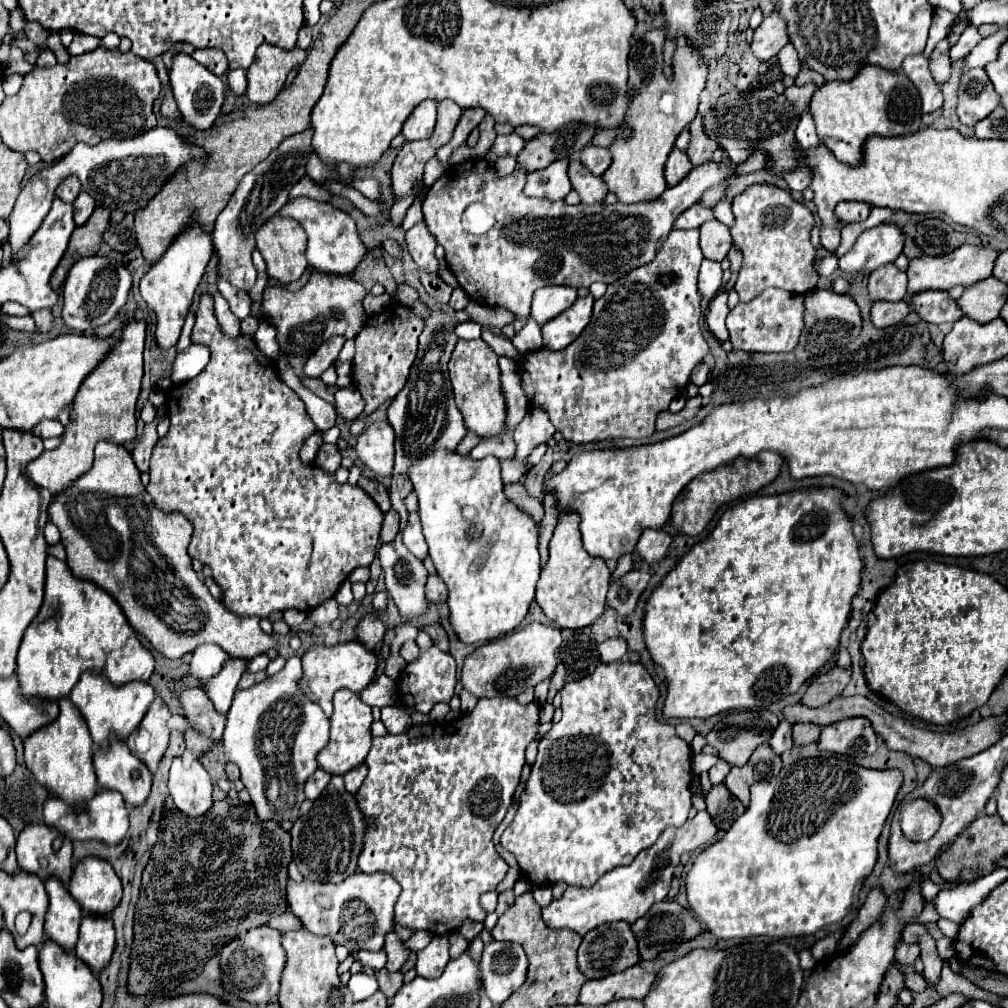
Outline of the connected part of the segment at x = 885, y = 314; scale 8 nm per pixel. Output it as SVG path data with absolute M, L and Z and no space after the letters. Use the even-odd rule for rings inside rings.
M878 301L872 305L872 323L878 329L890 327L900 323L906 315L910 313L910 307L906 305L906 301L898 301L898 303L888 303L888 301Z

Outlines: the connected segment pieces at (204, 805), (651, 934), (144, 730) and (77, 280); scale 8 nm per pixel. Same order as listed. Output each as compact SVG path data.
M192 753L174 759L167 786L176 807L192 819L204 815L214 803L212 779Z
M660 901L650 907L650 913L646 917L640 917L636 923L632 923L632 933L638 941L638 951L644 961L654 959L662 951L678 947L682 941L690 941L696 935L702 933L702 923L696 921L696 917L690 913L690 909L678 905L676 901Z
M158 695L154 699L154 705L150 705L146 717L138 725L138 729L134 729L130 733L130 737L126 739L130 751L136 757L140 757L152 773L156 771L156 767L168 747L168 733L170 733L168 719L170 719L170 711L168 711L166 703L162 701L162 697Z
M86 257L78 261L64 283L64 309L62 319L68 327L76 331L94 331L100 325L106 325L116 311L126 303L128 293L132 287L132 275L130 271L112 257Z

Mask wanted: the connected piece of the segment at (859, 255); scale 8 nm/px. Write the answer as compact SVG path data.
M882 223L864 231L852 249L840 257L840 269L844 273L852 271L872 271L878 265L894 263L904 249L904 229L896 223Z

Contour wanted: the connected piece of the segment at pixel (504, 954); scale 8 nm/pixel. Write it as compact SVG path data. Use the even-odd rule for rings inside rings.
M492 941L482 951L484 991L498 1007L526 981L528 959L518 943Z

